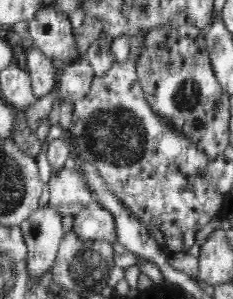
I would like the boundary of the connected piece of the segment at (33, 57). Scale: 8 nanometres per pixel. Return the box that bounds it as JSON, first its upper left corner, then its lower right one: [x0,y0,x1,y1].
[26,45,56,98]

